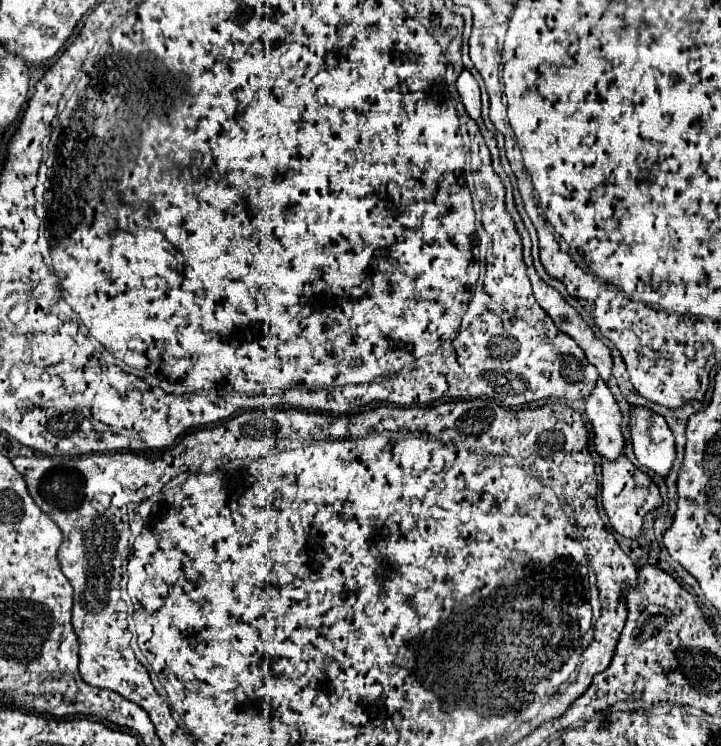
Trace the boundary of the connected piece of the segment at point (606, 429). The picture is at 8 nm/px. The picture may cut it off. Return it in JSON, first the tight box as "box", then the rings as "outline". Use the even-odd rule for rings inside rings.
{"box":[585,381,623,459],"outline":[[[597,381],[589,399],[585,399],[585,413],[593,429],[593,447],[601,457],[617,459],[623,453],[623,433],[621,433],[621,413],[607,387],[607,383]]]}

